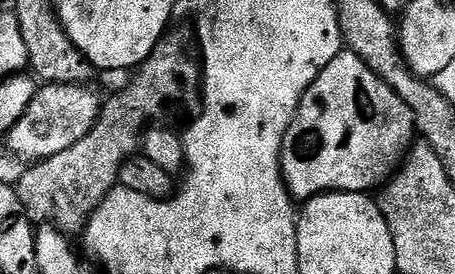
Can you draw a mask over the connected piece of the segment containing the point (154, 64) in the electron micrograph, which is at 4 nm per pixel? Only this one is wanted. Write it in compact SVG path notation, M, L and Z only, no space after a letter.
M171 28L150 52L149 59L137 66L133 74L135 77L127 83L126 90L115 97L105 98L92 131L88 131L88 135L84 135L80 143L72 143L68 151L60 151L60 155L52 155L46 161L31 164L23 172L16 188L20 203L24 203L26 214L31 221L45 223L67 235L81 234L99 203L118 185L118 173L122 170L123 163L139 152L144 126L147 123L165 122L162 120L173 113L193 114L199 108L202 99L202 50L198 44L198 35L193 28L173 29Z

